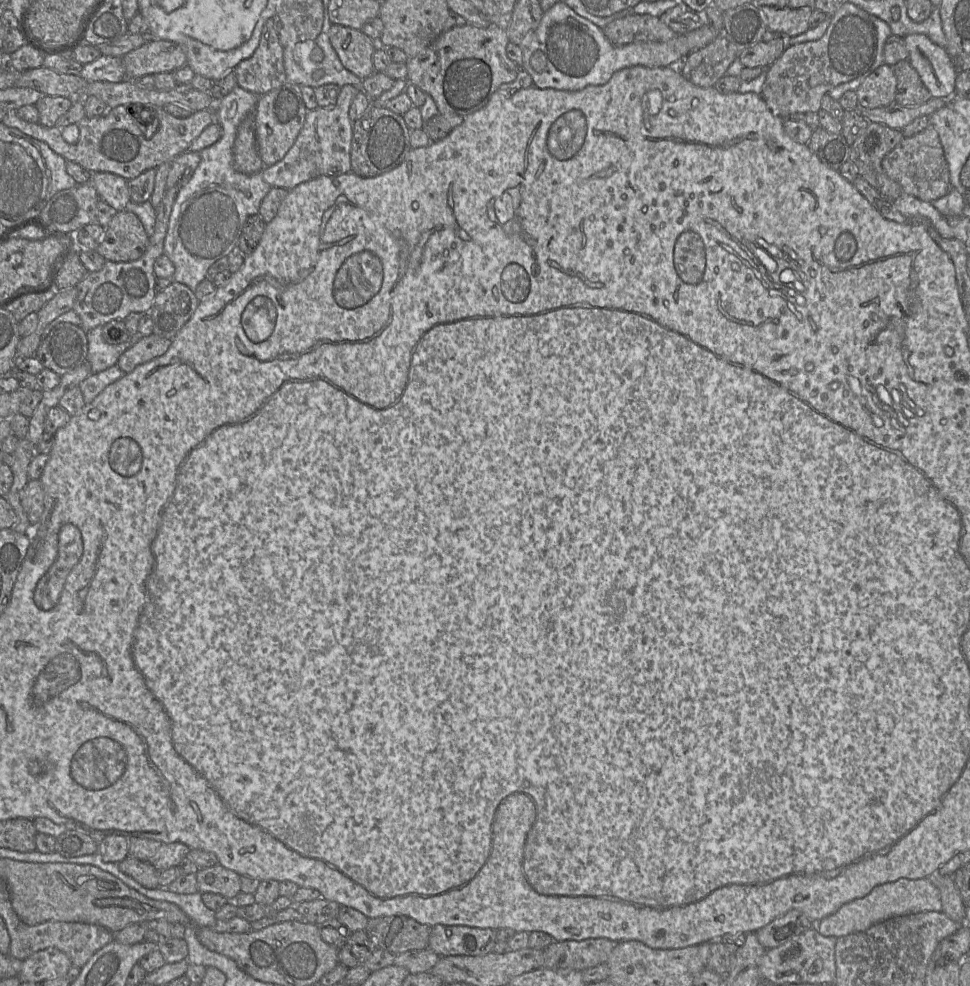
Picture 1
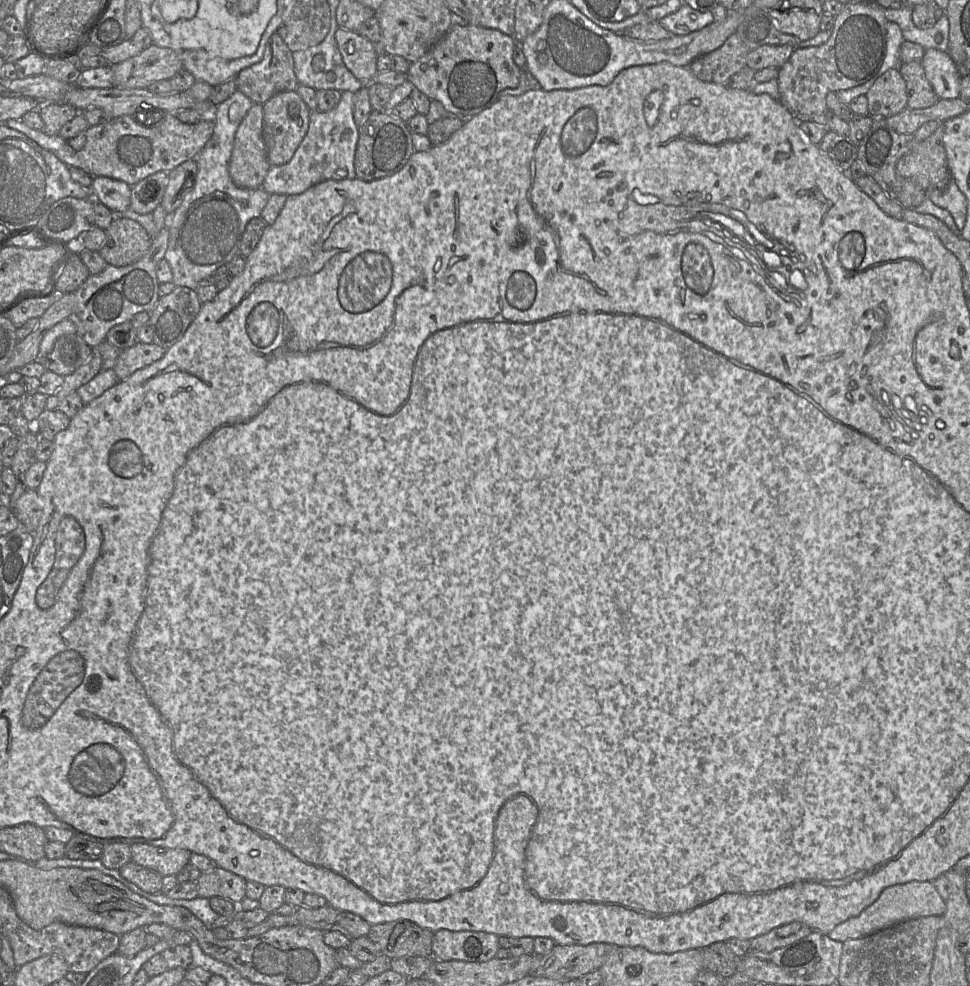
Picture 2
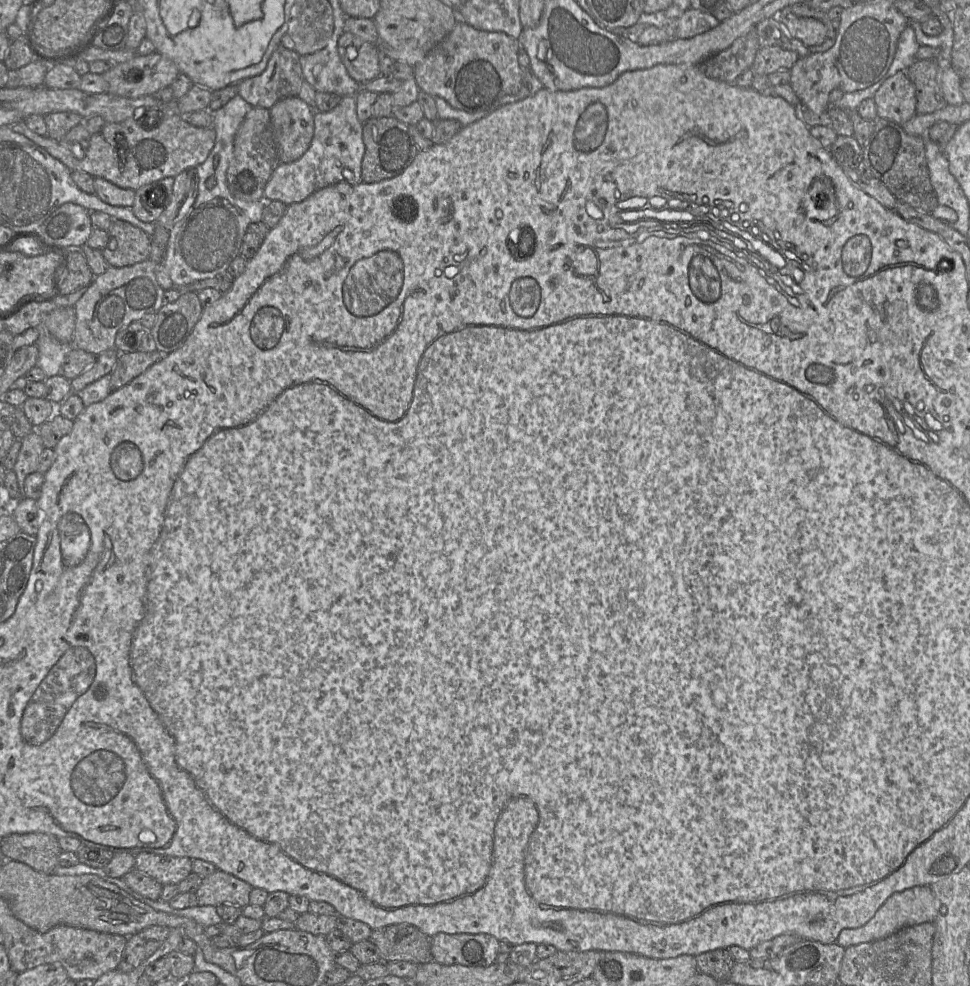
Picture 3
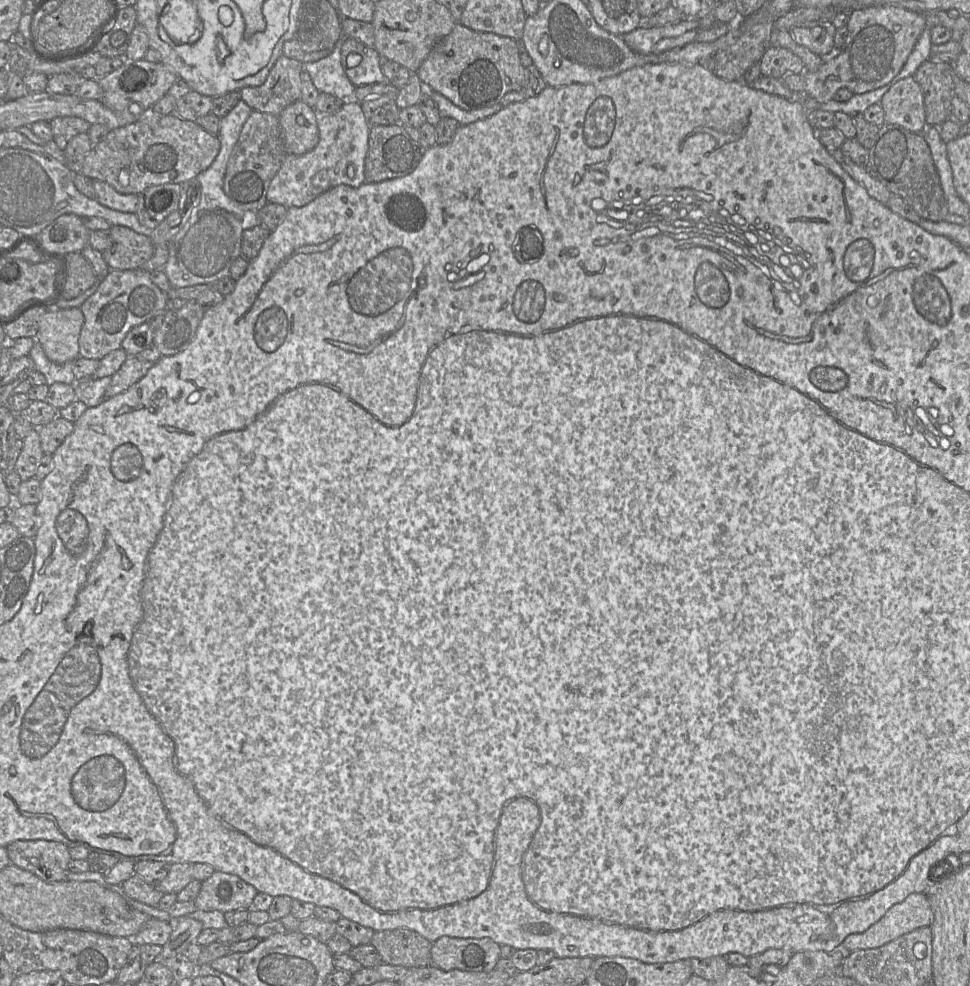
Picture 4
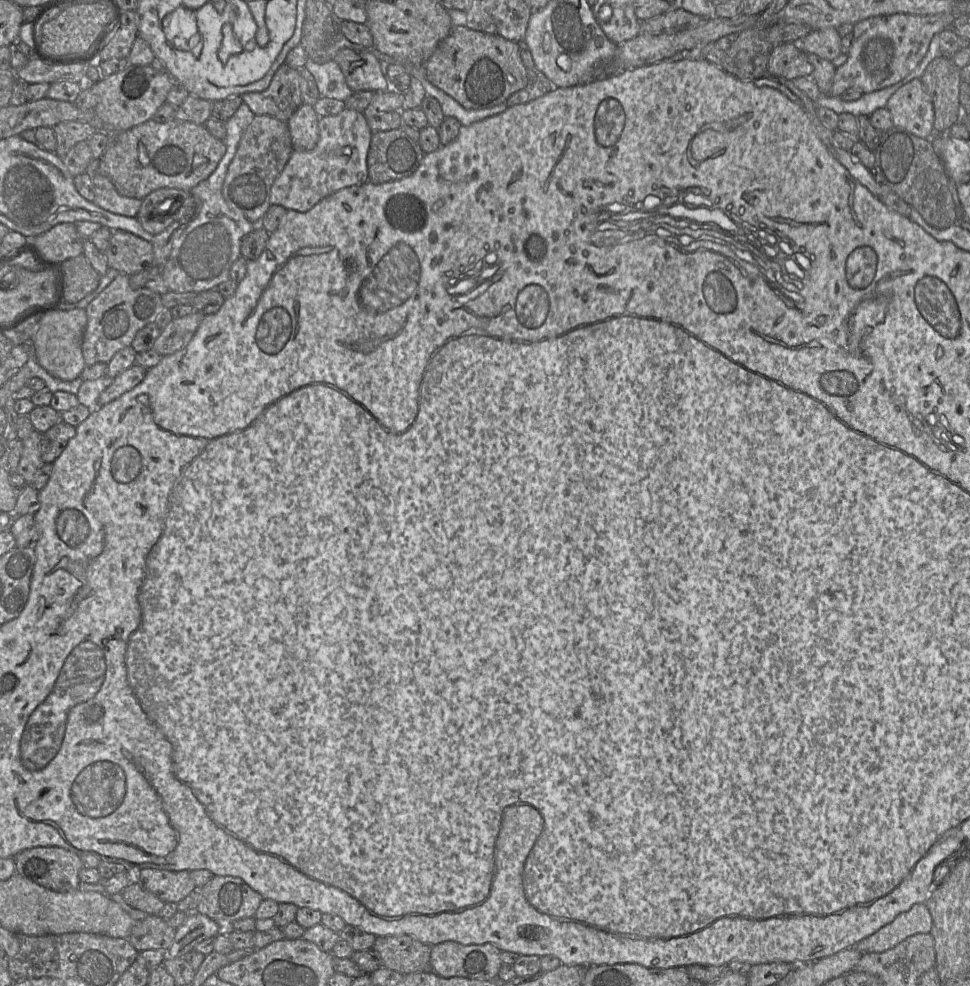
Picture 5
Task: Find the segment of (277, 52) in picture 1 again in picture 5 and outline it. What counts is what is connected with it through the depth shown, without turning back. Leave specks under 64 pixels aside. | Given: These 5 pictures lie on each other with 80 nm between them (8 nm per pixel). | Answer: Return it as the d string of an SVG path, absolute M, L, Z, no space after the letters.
M284 63L275 72L267 89L247 92L241 97L255 115L269 115L287 122L302 105L299 69Z

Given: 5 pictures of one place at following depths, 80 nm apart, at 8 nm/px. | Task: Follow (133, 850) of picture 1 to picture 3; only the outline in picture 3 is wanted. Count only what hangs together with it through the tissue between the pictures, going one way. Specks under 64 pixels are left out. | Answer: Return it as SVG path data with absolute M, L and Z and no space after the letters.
M141 852L134 856L135 868L162 885L178 885L192 872L192 859Z

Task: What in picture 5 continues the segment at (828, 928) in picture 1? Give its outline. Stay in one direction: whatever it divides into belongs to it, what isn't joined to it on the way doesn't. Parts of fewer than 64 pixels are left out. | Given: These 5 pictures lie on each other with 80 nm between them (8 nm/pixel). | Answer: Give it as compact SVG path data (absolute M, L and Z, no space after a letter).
M917 903L853 948L861 953L884 952L912 935L930 933L931 928L932 916L927 905Z

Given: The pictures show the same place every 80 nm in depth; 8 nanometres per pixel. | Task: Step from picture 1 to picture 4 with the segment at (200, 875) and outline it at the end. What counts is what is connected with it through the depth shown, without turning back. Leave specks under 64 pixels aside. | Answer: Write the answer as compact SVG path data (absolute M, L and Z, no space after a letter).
M214 871L202 882L195 900L196 910L220 911L252 909L258 891L236 875Z

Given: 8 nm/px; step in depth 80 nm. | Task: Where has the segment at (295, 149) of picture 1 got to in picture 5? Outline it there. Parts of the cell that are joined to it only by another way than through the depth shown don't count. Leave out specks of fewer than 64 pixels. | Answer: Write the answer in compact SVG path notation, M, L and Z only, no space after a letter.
M345 108L339 114L319 118L316 146L307 151L293 150L272 184L271 205L305 212L338 190L368 182L367 156L372 134L364 114L353 109Z

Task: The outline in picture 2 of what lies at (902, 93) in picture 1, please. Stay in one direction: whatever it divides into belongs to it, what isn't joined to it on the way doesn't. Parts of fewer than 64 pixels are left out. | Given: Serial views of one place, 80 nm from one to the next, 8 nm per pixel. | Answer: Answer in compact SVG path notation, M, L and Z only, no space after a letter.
M921 60L901 63L898 70L907 86L907 108L924 109L938 102L940 98L927 79Z

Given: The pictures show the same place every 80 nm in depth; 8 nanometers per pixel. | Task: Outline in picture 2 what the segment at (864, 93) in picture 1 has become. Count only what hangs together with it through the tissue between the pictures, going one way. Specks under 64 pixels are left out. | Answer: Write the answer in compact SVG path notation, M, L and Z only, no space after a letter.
M892 68L879 76L865 95L869 115L888 118L907 108L908 93L904 78L898 68Z

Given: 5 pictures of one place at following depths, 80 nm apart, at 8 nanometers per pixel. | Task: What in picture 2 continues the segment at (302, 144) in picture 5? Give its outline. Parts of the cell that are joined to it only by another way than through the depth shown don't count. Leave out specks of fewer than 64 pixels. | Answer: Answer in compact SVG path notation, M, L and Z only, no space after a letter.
M285 91L263 104L263 138L271 166L289 162L305 137L311 111L296 91Z

